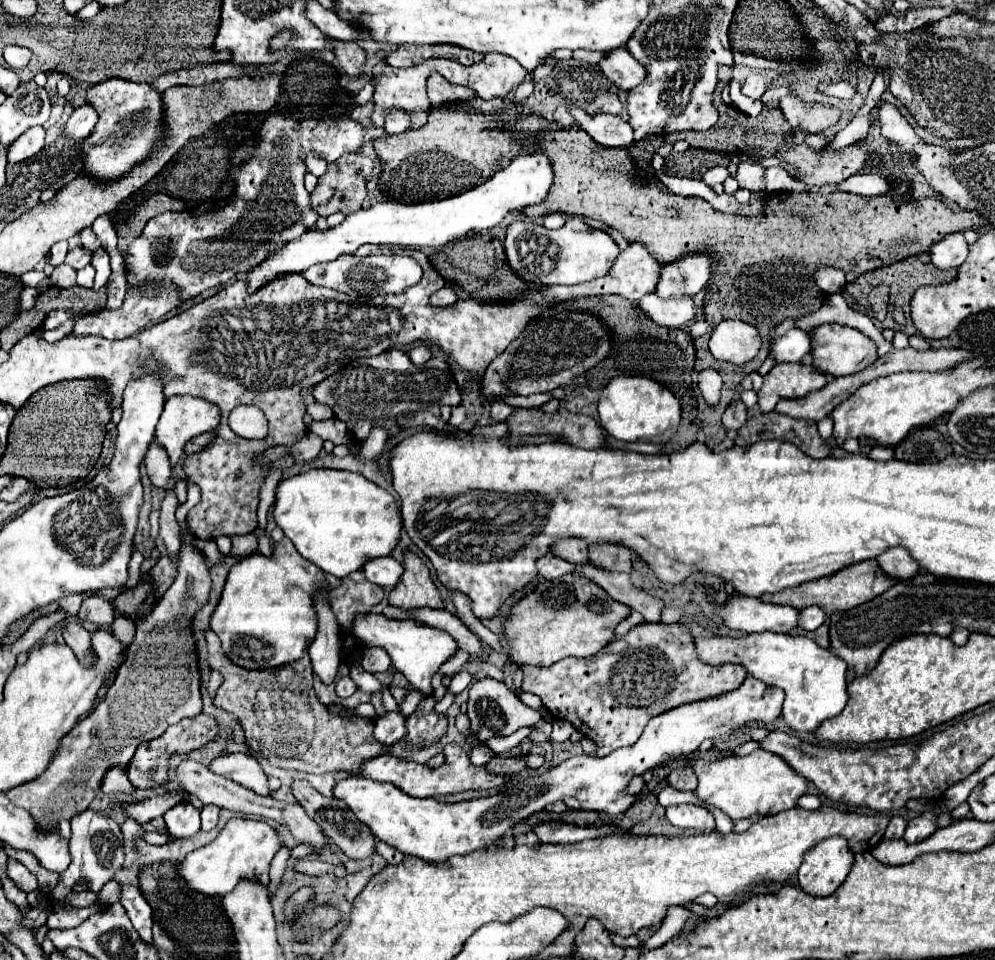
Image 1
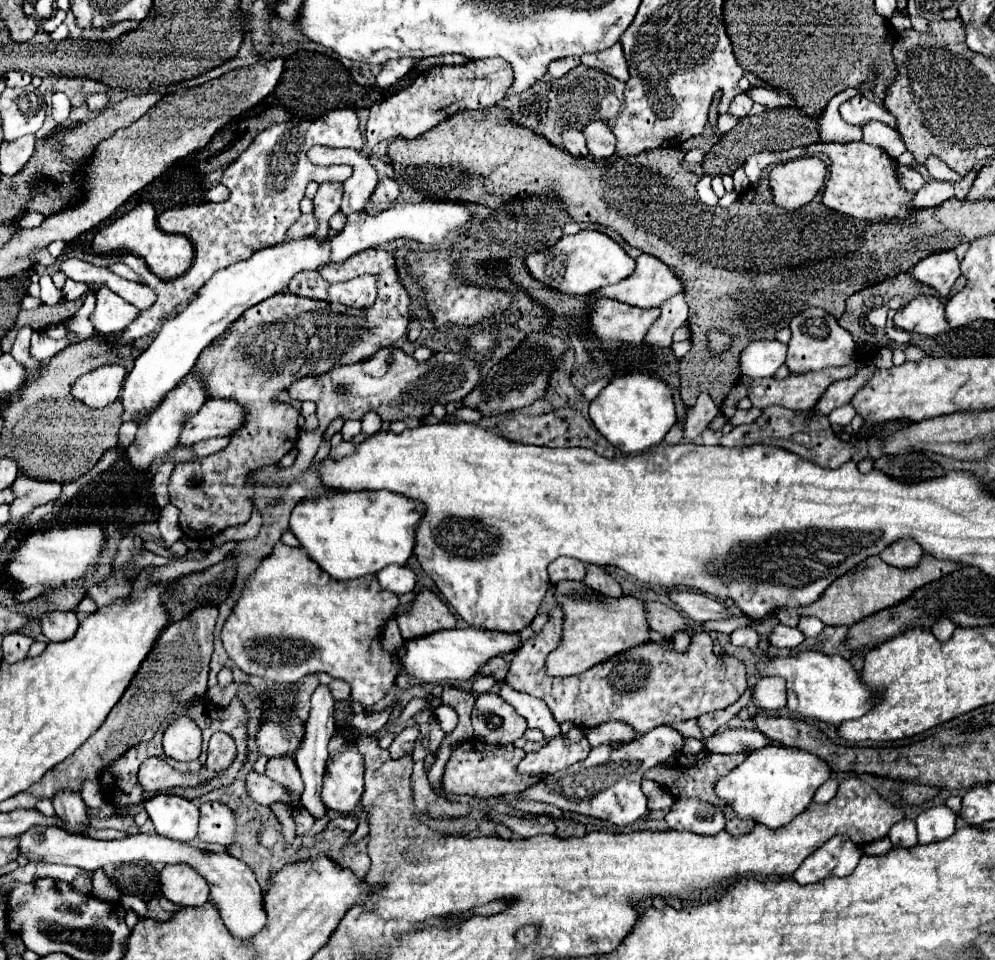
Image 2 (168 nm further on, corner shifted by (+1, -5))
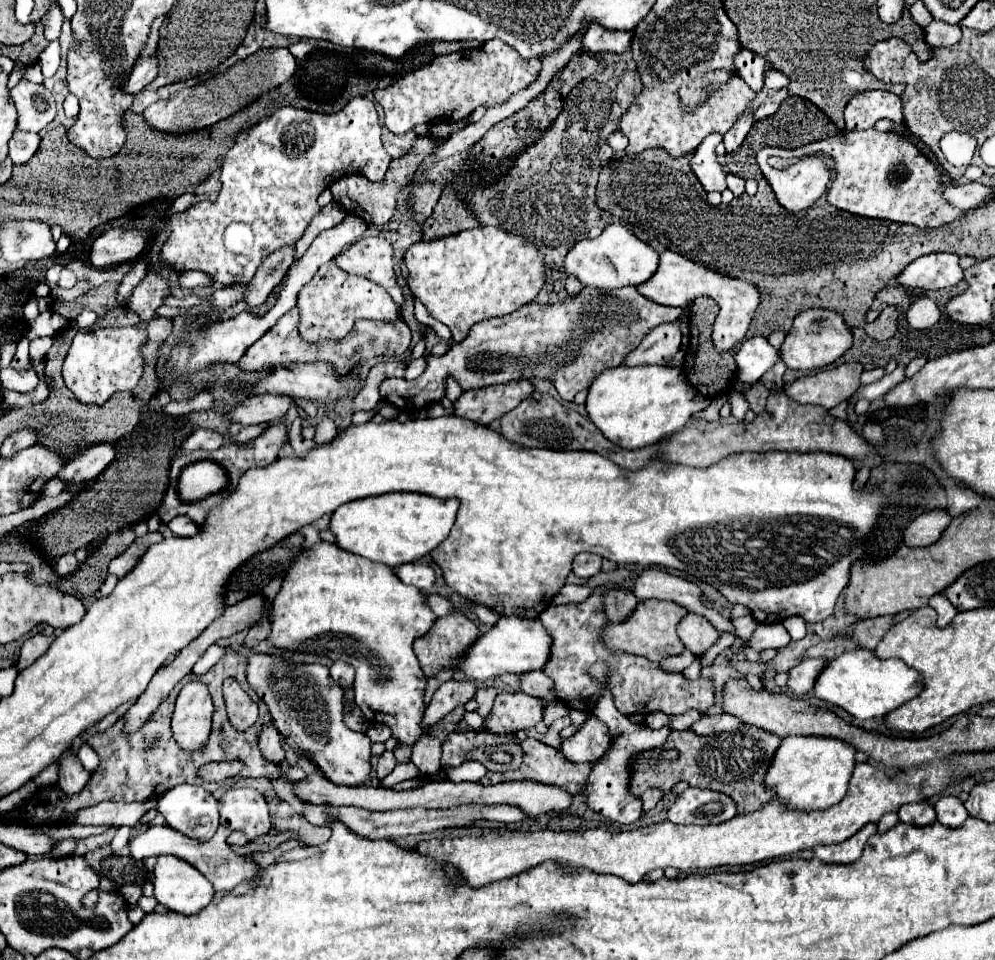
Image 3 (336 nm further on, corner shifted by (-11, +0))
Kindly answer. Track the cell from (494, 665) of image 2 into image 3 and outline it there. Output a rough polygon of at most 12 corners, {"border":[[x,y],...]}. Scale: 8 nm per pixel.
{"border":[[544,671],[520,677],[520,689],[532,697],[554,701],[552,681]]}

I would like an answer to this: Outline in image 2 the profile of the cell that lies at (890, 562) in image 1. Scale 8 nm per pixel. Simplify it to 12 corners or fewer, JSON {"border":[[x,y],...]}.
{"border":[[900,538],[880,552],[898,568],[918,564],[924,550],[916,540]]}

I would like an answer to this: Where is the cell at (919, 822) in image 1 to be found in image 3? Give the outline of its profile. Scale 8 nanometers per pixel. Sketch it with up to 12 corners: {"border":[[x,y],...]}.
{"border":[[940,797],[934,805],[938,821],[962,827],[968,811],[958,797]]}

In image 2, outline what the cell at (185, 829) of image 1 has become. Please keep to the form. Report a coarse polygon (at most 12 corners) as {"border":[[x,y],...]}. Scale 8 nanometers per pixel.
{"border":[[158,794],[144,802],[158,834],[190,842],[198,806]]}

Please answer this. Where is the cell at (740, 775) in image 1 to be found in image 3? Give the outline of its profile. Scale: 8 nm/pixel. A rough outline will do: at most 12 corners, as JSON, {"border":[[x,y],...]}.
{"border":[[786,737],[764,787],[790,811],[842,801],[856,759],[830,737]]}

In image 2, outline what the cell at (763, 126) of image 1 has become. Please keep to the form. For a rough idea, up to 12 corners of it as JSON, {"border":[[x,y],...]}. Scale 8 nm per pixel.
{"border":[[714,124],[692,137],[684,150],[700,149],[708,153],[716,144]]}

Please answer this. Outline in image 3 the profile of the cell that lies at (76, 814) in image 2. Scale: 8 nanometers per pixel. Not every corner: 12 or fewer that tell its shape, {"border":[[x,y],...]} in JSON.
{"border":[[70,749],[60,761],[60,791],[80,793],[90,773]]}

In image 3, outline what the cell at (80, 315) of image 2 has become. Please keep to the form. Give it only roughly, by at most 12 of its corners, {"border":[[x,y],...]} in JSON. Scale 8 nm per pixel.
{"border":[[38,337],[29,344],[32,361],[46,357],[52,337]]}

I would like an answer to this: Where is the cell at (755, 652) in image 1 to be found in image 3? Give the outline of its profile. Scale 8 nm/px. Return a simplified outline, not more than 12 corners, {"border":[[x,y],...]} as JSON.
{"border":[[868,649],[828,661],[814,697],[856,719],[884,717],[922,675]]}

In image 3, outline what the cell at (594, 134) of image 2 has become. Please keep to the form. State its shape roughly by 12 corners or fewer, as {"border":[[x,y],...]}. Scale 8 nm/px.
{"border":[[622,133],[608,135],[608,145],[622,155],[628,139]]}

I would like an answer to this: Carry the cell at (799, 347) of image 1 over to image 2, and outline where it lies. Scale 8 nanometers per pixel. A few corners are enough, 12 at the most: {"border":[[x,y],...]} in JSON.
{"border":[[756,340],[740,352],[740,378],[772,376],[786,344]]}

